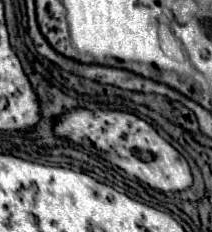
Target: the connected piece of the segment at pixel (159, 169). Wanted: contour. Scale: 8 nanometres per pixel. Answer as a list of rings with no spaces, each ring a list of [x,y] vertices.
[[[79,108],[61,116],[57,120],[55,132],[79,144],[85,144],[89,140],[101,158],[119,166],[129,176],[135,176],[137,180],[141,180],[143,184],[149,184],[151,188],[157,188],[163,192],[177,192],[193,184],[193,176],[187,160],[167,140],[163,140],[155,132],[155,128],[151,128],[145,120],[137,118],[135,114],[119,112],[119,110],[91,112],[91,110]]]

